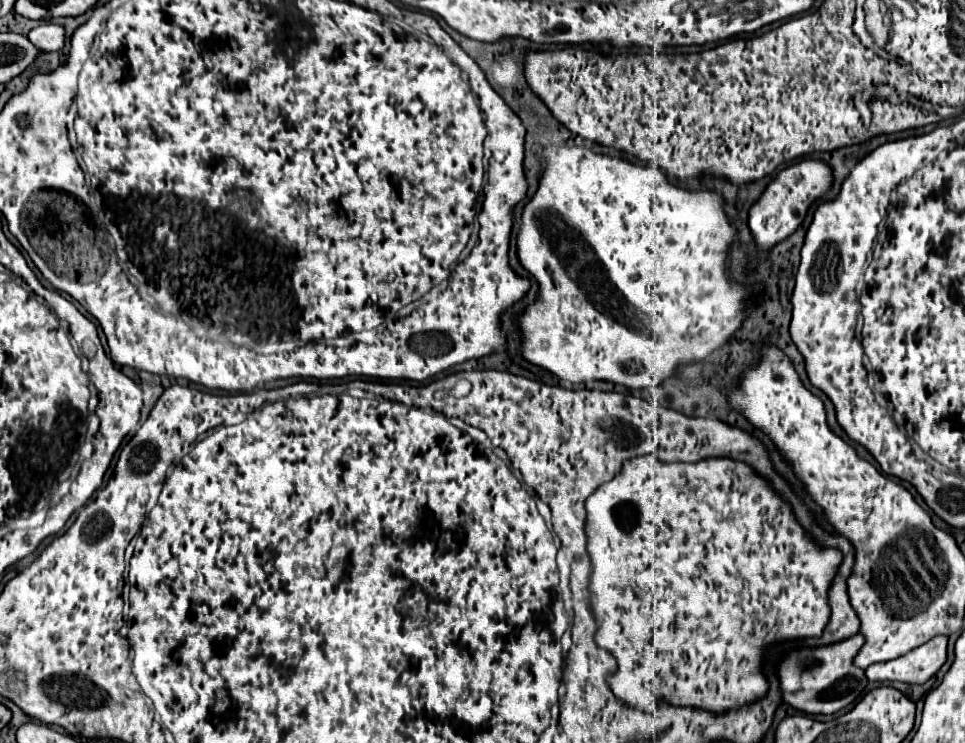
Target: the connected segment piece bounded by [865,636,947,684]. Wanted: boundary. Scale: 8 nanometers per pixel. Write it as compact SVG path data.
M935 636L933 640L921 644L913 652L899 656L891 662L873 664L865 670L867 680L877 682L905 682L905 684L925 684L947 660L947 638Z

